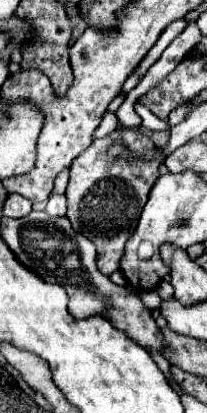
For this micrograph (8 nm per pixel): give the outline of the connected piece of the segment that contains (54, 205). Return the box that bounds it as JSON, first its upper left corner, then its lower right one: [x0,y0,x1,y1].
[46,193,66,215]

